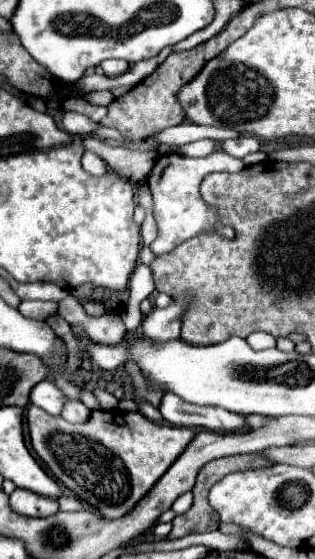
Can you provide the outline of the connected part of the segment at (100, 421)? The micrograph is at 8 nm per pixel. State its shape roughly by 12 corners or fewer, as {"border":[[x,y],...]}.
{"border":[[27,405],[51,473],[117,519],[197,435],[139,411]]}

